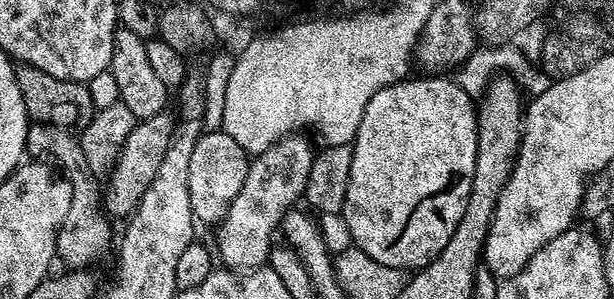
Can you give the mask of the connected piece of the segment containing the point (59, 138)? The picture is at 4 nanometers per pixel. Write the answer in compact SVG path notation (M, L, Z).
M35 127L30 130L30 140L35 141L55 141L51 145L51 149L55 152L55 157L59 160L58 168L62 170L67 178L67 182L71 185L71 202L69 203L69 213L65 215L65 219L59 225L59 232L55 234L55 251L58 260L64 261L67 267L70 267L75 271L83 271L88 267L87 265L95 265L103 256L106 255L110 249L113 249L113 243L111 247L111 225L108 214L105 212L104 206L101 204L101 191L99 195L99 189L96 182L93 180L90 173L87 172L83 164L83 155L79 152L78 144L74 140L71 141L70 136L64 135L64 132L60 129L49 129L46 127Z

